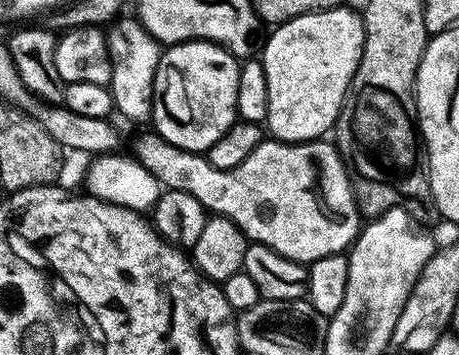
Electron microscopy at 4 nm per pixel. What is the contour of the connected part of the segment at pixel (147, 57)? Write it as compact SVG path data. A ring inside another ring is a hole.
M118 18L105 29L106 49L110 55L109 89L117 115L130 120L151 119L154 111L154 79L163 49L137 19Z

